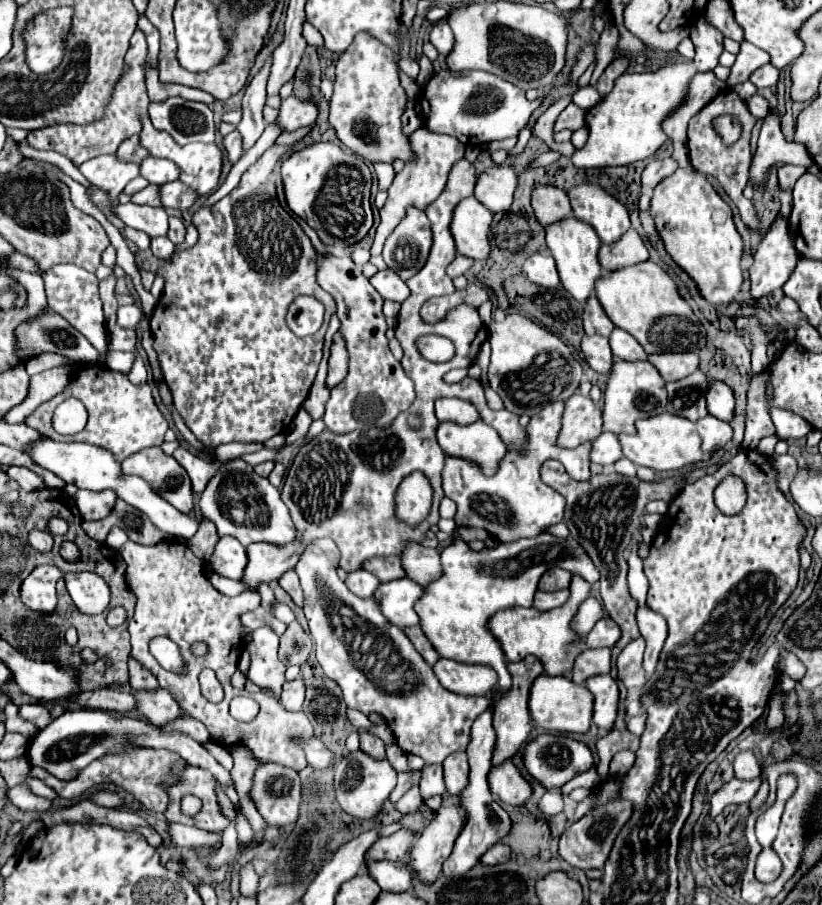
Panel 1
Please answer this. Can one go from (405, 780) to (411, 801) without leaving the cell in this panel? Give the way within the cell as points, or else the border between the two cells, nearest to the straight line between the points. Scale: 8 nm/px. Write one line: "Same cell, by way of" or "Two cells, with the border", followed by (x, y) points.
Two cells, with the border (395, 804), (414, 785), (418, 785)

